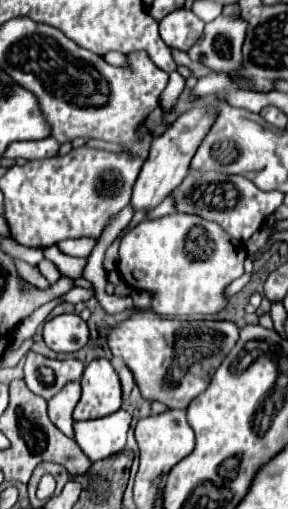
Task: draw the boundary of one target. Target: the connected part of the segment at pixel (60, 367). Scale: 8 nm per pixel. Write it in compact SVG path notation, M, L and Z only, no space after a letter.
M28 353L24 365L24 381L30 391L44 397L46 401L52 399L66 383L80 381L84 373L84 363L78 359L46 359L38 353Z

